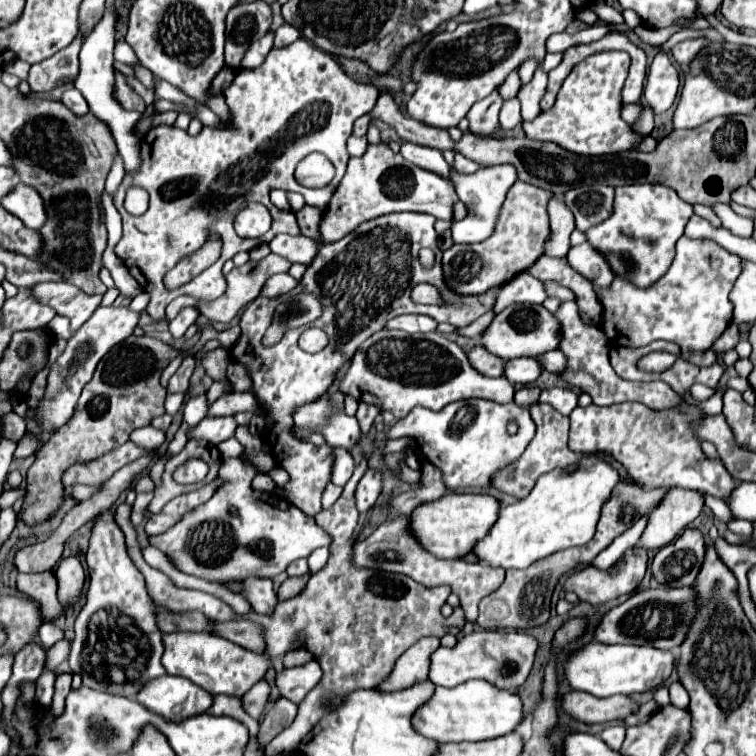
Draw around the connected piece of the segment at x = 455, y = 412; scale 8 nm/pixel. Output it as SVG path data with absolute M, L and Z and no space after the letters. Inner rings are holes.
M466 399L454 401L440 411L428 411L426 407L414 407L404 419L396 421L388 431L386 439L410 437L418 443L420 453L428 463L442 471L444 485L450 491L464 489L488 489L496 471L518 461L528 443L532 441L536 425L532 423L530 411L516 403L496 403L488 399ZM508 421L518 423L518 433L508 435Z

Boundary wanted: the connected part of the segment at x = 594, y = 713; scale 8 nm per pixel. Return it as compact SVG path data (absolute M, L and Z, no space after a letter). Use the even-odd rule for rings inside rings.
M570 691L560 697L562 711L568 713L572 719L582 723L606 723L624 719L630 713L638 711L638 705L624 697L624 695L612 695L612 697L592 697L584 691Z

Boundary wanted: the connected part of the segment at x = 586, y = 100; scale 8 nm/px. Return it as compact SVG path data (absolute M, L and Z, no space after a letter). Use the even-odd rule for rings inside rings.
M602 51L580 61L564 79L554 105L532 121L522 121L528 139L552 141L576 155L608 155L628 151L640 139L620 117L620 91L628 75L630 55L626 51Z

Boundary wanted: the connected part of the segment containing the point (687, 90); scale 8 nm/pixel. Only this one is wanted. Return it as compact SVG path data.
M694 59L690 63L688 73L686 73L684 89L680 93L680 101L676 105L672 123L674 123L674 129L696 129L702 123L714 119L718 115L744 113L744 107L748 107L748 113L752 113L752 101L750 99L740 99L738 95L728 95L728 91L720 91L720 87L716 87L716 81L710 79L710 75L704 71L702 63L698 59Z

